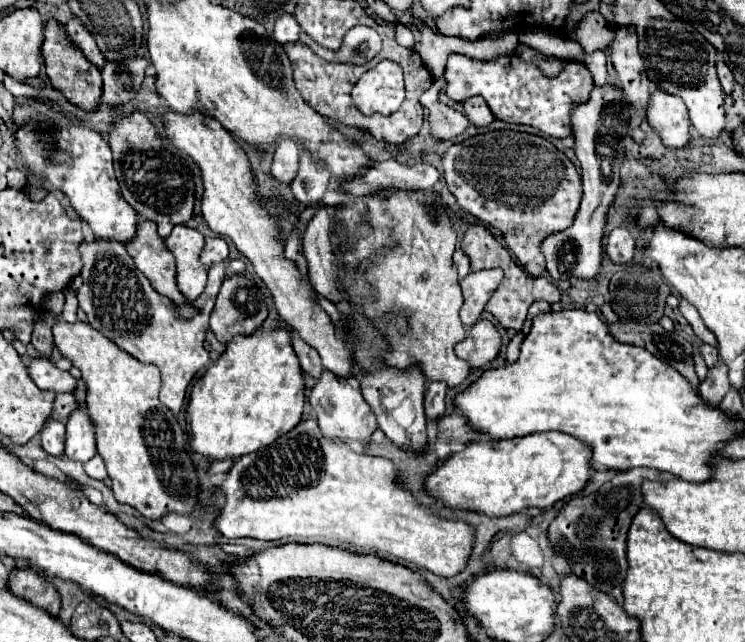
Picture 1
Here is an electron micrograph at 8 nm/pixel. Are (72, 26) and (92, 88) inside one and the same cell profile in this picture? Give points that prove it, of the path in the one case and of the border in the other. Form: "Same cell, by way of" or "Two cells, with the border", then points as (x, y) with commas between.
Two cells, with the border (63, 26), (70, 42), (76, 48), (79, 48), (79, 51), (82, 51), (86, 60), (91, 62), (93, 67), (99, 68), (101, 71)

